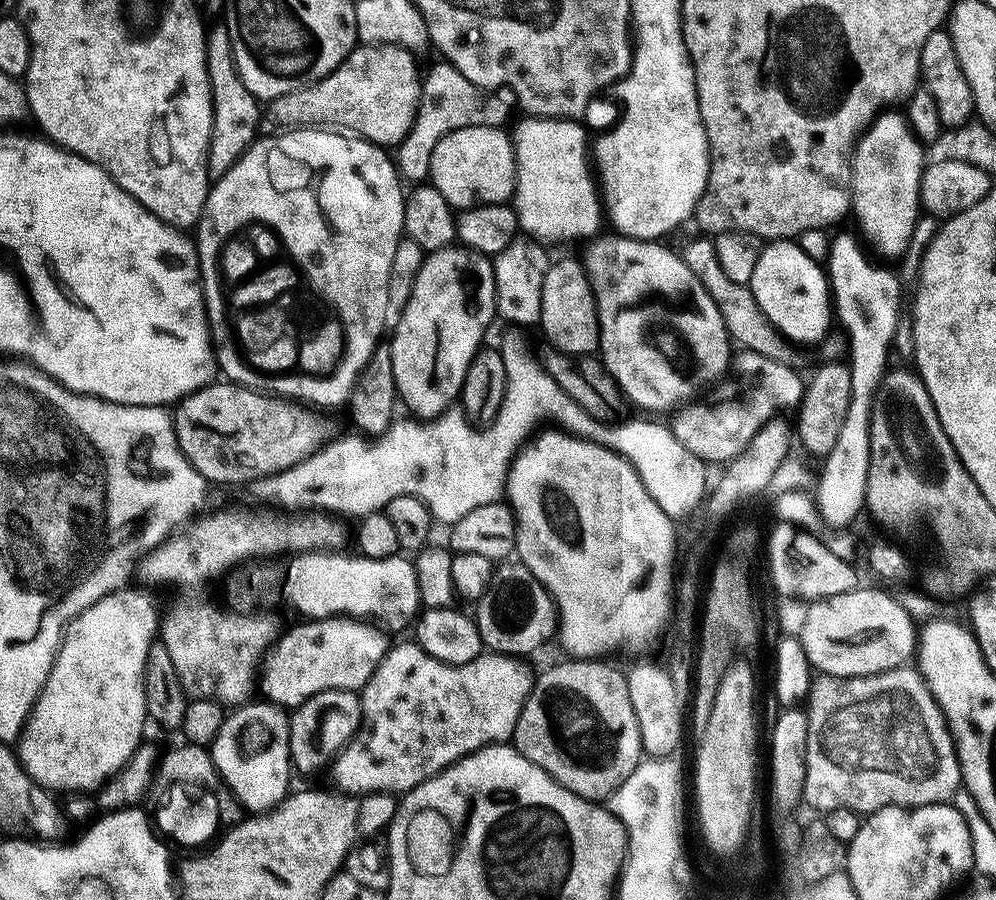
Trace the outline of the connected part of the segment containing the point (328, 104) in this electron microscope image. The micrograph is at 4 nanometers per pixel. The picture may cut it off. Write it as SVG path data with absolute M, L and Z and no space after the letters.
M360 44L352 49L339 66L321 80L296 88L290 94L267 101L266 116L277 124L277 129L326 128L343 130L362 140L381 146L399 146L412 129L416 108L420 104L422 72L416 69L417 57L397 44Z

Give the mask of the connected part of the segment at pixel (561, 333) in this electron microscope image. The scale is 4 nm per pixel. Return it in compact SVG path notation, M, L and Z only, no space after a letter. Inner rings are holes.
M560 260L551 265L546 274L546 282L542 282L542 310L540 311L539 331L544 331L544 336L549 340L551 347L558 352L567 352L574 357L586 356L595 353L600 347L600 323L596 313L596 299L584 273L583 263L576 260Z

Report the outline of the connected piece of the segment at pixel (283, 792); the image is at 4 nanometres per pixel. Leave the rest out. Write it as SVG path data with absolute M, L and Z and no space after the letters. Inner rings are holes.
M249 702L237 707L225 719L218 738L210 745L212 761L217 773L233 796L237 797L249 813L259 814L275 808L289 795L290 773L289 713L281 705L271 702Z

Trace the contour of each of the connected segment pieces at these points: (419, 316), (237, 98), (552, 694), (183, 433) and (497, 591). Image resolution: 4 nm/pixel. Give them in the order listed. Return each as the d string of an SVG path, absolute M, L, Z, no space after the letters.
M447 246L427 253L418 270L410 302L406 302L400 321L394 325L396 332L390 337L392 369L396 395L416 418L435 418L457 403L460 389L464 387L466 370L474 354L485 343L484 331L497 315L496 287L492 273L492 260L485 253L467 246Z
M220 22L207 29L206 39L206 74L212 95L212 133L208 147L208 179L215 182L238 162L238 158L257 139L256 127L262 120L262 104L250 90L246 90L246 82L238 74L238 66L234 62L232 43L227 23Z
M579 658L565 659L565 664L556 664L553 668L548 668L544 673L535 677L532 692L526 698L526 702L522 706L522 714L516 723L516 731L514 733L514 747L525 756L530 762L534 762L543 772L550 774L562 785L566 790L570 790L576 796L582 797L584 800L593 802L604 802L611 797L612 793L620 787L622 782L626 782L626 778L630 778L630 774L637 766L640 765L642 759L642 749L640 746L640 735L638 734L638 718L634 718L634 706L630 706L630 690L628 689L627 675L616 668L611 668L608 662L597 658L595 660L582 660Z
M213 382L205 384L198 391L191 392L190 395L184 397L174 408L174 427L176 430L176 440L180 443L180 453L191 462L194 470L198 470L198 474L204 477L205 481L212 483L213 480L216 484L248 484L251 480L259 480L260 482L265 478L271 478L280 472L290 470L295 464L301 464L306 458L310 458L333 439L332 424L320 413L323 411L317 410L312 406L305 406L292 398L281 398L275 394L269 394L267 391L249 388L243 384L223 383Z
M504 562L493 571L480 600L475 601L474 619L481 645L489 653L528 658L558 632L558 613L552 595L534 578L534 574L519 562Z

